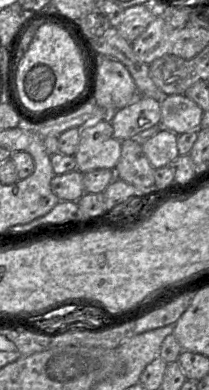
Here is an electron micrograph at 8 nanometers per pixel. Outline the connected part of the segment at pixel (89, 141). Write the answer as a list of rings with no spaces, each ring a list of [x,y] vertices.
[[[109,116],[81,128],[74,155],[78,171],[87,173],[100,168],[114,170],[120,155],[121,141],[115,137]]]

